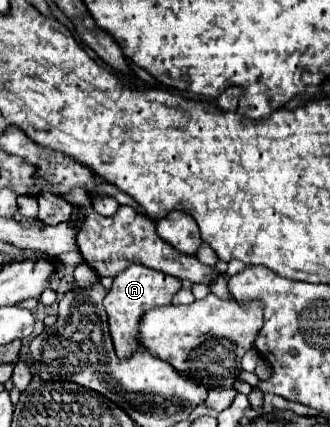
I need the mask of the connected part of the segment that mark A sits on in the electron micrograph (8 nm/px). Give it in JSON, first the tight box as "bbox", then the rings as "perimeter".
{"bbox":[104,263,182,357],"perimeter":[[[132,263],[128,269],[120,271],[114,277],[114,283],[104,297],[104,307],[108,313],[108,325],[110,325],[110,335],[114,341],[114,349],[118,357],[126,357],[132,351],[138,349],[138,321],[146,309],[158,307],[158,305],[170,305],[172,295],[182,287],[180,279],[170,277],[166,273],[142,267],[138,263]]]}

